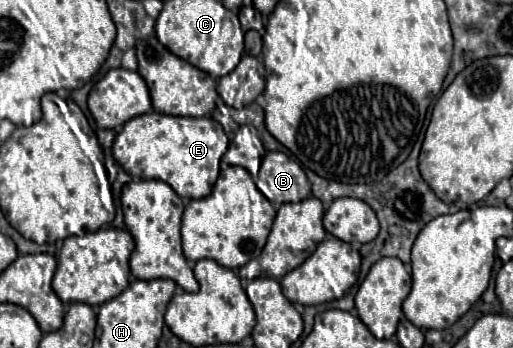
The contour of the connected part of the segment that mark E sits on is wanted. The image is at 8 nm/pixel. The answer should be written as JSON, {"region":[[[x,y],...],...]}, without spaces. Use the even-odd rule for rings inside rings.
{"region":[[[146,112],[124,124],[122,132],[114,140],[112,154],[116,162],[136,180],[146,180],[146,178],[162,180],[170,184],[180,198],[204,198],[210,194],[210,188],[214,186],[214,180],[218,178],[218,164],[226,148],[228,148],[228,136],[222,130],[220,122],[212,118],[206,118],[206,116],[182,118],[182,116],[168,116],[160,112]]]}

